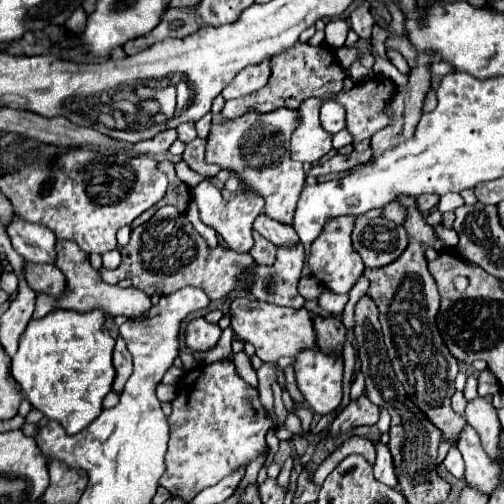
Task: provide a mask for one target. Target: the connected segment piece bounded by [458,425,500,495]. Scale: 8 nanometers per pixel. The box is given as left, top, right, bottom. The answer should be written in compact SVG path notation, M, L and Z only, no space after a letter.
M466 425L460 431L458 449L466 461L466 473L464 473L466 481L476 483L480 491L486 491L488 495L492 495L494 485L498 485L498 479L500 479L500 469L496 463L490 461L490 457L480 445L478 433L470 425Z

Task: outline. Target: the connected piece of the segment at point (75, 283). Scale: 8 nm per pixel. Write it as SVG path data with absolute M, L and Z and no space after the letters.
M58 241L56 243L56 253L58 253L58 259L56 259L56 267L66 275L66 295L62 299L50 299L48 295L38 295L36 297L36 309L34 309L34 315L32 319L40 319L44 315L48 315L50 311L54 309L72 309L72 311L78 311L78 313L88 313L88 311L94 311L94 309L100 309L104 311L106 315L126 315L126 317L140 317L144 315L152 303L150 303L150 297L134 287L130 289L122 289L118 285L106 285L100 277L100 271L92 269L90 267L90 261L88 261L88 255L84 251L78 249L76 243L62 243Z

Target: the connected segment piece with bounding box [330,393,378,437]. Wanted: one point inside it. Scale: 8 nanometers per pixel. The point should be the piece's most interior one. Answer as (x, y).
(360, 411)

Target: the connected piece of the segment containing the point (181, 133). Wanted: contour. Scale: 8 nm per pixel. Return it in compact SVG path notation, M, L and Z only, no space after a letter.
M182 123L177 127L176 131L178 134L178 139L183 143L190 142L197 138L197 132L194 123Z

